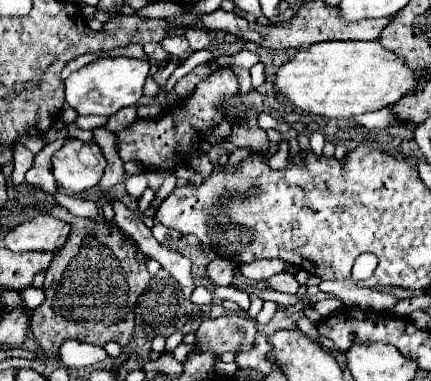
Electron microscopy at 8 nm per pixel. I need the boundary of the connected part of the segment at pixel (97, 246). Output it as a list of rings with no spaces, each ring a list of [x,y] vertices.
[[[73,218],[71,236],[69,236],[67,244],[55,254],[55,260],[51,262],[51,266],[45,272],[45,284],[43,284],[45,300],[39,308],[33,310],[33,316],[31,316],[31,332],[39,344],[39,348],[43,350],[43,354],[49,360],[55,362],[55,360],[59,360],[59,346],[71,338],[75,338],[79,342],[95,344],[95,346],[105,346],[111,340],[121,346],[127,346],[133,336],[133,330],[135,330],[135,302],[143,294],[149,280],[151,280],[151,276],[149,276],[147,268],[133,258],[131,240],[125,240],[123,232],[117,226],[113,226],[113,224],[105,226],[99,222],[91,222],[89,218]]]

